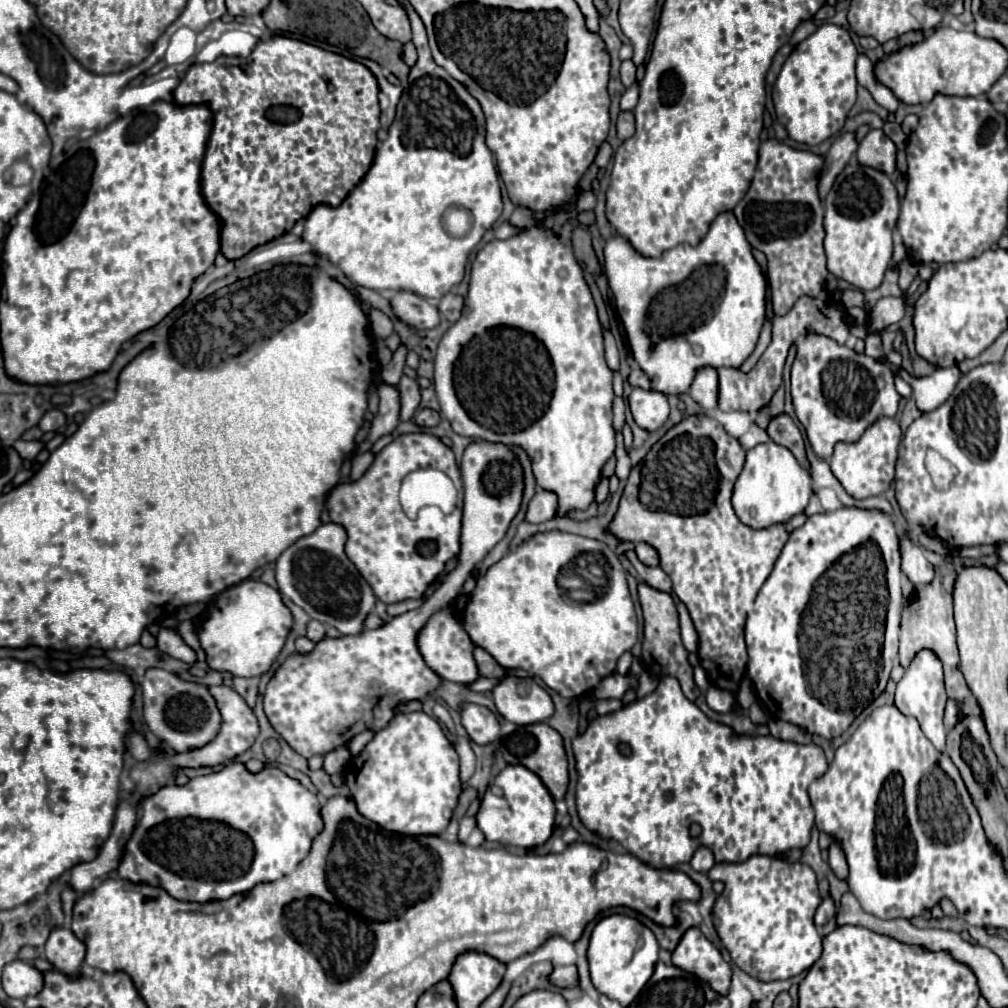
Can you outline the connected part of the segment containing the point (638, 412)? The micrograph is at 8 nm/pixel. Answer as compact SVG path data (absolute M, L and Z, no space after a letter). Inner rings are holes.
M634 388L630 398L630 412L634 422L648 432L656 432L668 420L668 400L660 392Z

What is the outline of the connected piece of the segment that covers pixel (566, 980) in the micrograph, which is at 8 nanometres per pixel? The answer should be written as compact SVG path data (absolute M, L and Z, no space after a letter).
M576 964L570 966L554 966L550 976L548 976L550 984L558 986L558 988L574 988L578 986L578 970Z

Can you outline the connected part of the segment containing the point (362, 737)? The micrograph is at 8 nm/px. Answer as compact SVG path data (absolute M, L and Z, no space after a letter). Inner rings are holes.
M370 730L360 732L360 734L358 734L358 736L356 736L356 738L354 738L350 744L348 744L350 754L352 754L352 756L358 756L358 754L364 750L364 746L366 746L366 744L372 740L372 736L374 736L374 734L372 734Z

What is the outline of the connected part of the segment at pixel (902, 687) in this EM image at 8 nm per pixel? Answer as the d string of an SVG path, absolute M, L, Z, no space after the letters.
M920 650L910 666L906 668L902 680L896 684L896 696L894 696L894 706L904 714L904 716L914 716L920 722L922 732L926 738L944 752L944 742L946 742L946 728L944 728L944 706L946 706L946 690L944 690L944 674L942 674L942 662L932 650Z

